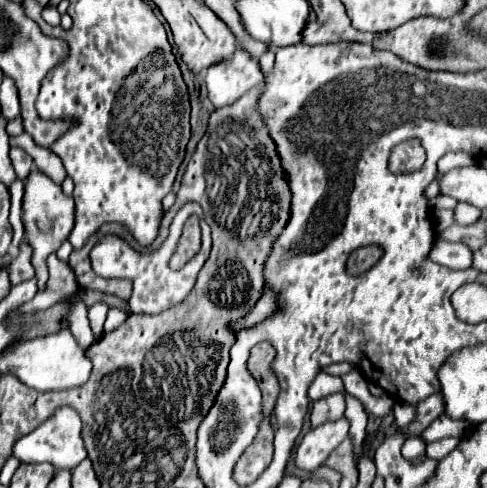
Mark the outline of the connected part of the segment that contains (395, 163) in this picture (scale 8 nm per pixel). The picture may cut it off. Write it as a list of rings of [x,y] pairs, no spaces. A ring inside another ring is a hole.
[[[408,140],[408,142],[398,144],[392,150],[388,168],[392,172],[414,172],[414,170],[420,170],[422,168],[424,160],[426,160],[426,152],[418,144],[418,140]]]

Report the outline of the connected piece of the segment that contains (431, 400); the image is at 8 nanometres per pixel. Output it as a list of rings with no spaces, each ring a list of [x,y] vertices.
[[[440,392],[432,394],[424,402],[420,402],[416,406],[416,410],[418,410],[416,422],[412,422],[410,426],[406,426],[406,434],[408,436],[420,436],[444,412],[444,400],[442,400]]]

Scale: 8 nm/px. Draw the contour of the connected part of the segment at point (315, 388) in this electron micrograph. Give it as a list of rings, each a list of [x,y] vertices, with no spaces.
[[[320,372],[308,386],[308,398],[310,400],[318,400],[324,398],[332,392],[342,392],[342,380],[340,376],[332,376],[332,374],[324,374]]]

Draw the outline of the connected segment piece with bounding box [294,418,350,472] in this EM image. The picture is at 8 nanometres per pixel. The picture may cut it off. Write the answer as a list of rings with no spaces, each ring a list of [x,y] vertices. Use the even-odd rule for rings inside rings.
[[[340,418],[336,422],[326,422],[322,426],[312,428],[300,444],[296,446],[294,464],[300,470],[314,470],[326,462],[330,452],[348,436],[348,420]]]

